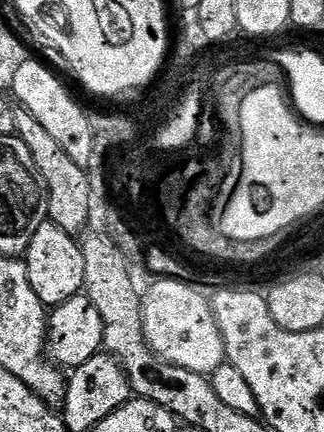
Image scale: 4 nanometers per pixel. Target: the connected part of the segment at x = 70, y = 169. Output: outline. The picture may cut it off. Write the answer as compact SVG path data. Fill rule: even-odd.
M17 110L16 132L34 157L48 187L49 220L71 235L79 236L86 228L90 213L90 183L88 172L63 152L58 141L28 111Z

